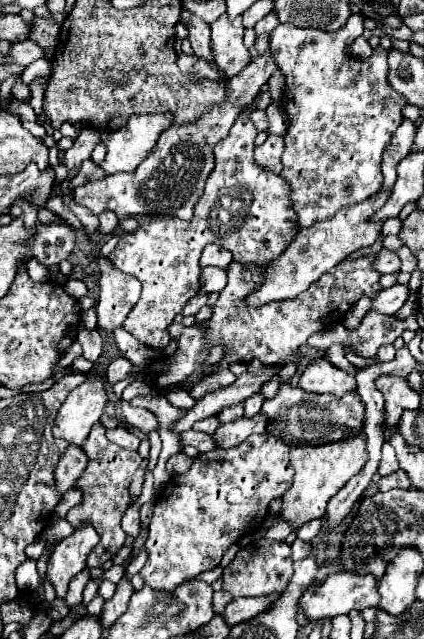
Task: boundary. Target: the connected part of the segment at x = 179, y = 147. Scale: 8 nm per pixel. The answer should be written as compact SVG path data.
M271 51L257 55L251 61L251 65L247 65L247 69L239 73L239 77L233 77L227 81L227 93L225 93L223 105L211 105L193 123L171 125L171 129L167 129L159 139L159 145L153 149L151 157L147 157L137 171L109 175L99 181L91 181L83 187L77 187L75 201L91 209L95 215L103 211L113 211L119 219L137 217L137 215L163 215L163 217L191 219L193 207L203 195L205 181L215 167L215 157L213 157L215 143L227 137L231 125L235 123L235 117L247 105L251 105L253 97L261 91L261 87L267 83L267 79L275 69L277 69L277 63L271 57Z

